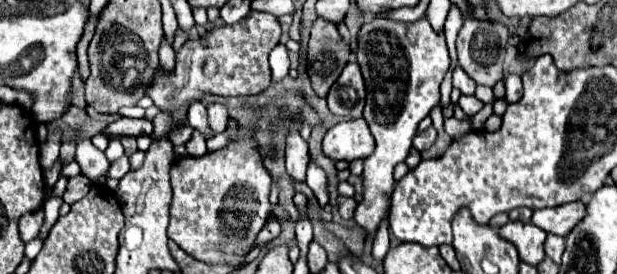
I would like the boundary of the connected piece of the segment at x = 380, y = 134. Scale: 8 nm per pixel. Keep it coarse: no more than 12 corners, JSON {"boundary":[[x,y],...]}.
{"boundary":[[375,17],[357,33],[365,159],[355,221],[375,237],[393,169],[439,103],[445,31]]}

